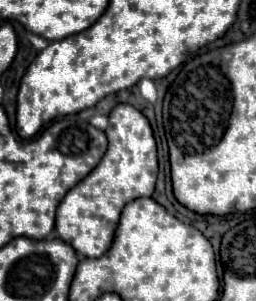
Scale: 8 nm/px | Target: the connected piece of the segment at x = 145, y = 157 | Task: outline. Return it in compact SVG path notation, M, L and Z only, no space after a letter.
M117 105L109 113L109 127L105 129L105 133L109 139L109 149L103 155L101 163L69 191L57 207L55 229L59 237L65 243L73 245L73 249L83 257L101 257L111 249L121 209L137 197L149 197L155 189L159 171L153 129L147 117L133 105Z

